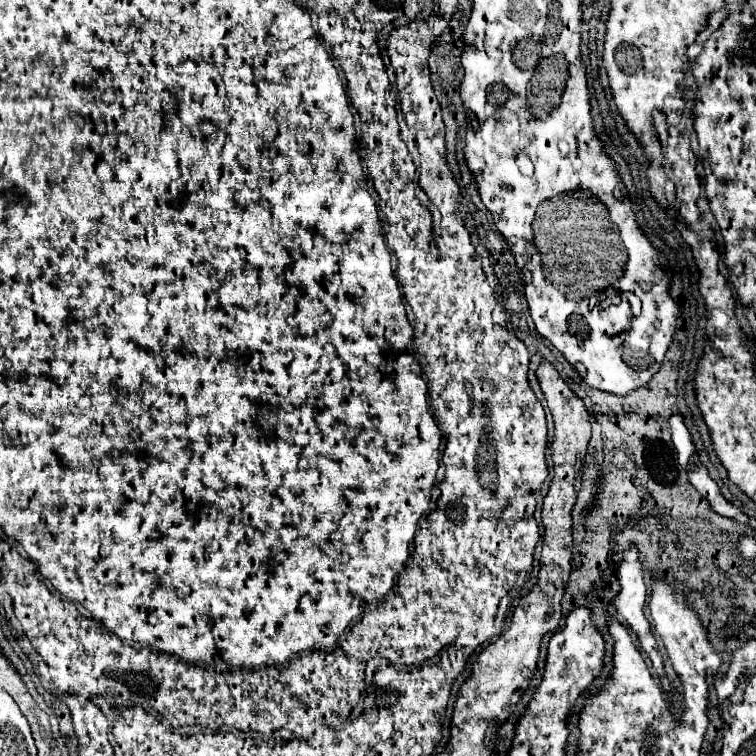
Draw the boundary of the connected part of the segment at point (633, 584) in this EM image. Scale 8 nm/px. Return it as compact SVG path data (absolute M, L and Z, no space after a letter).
M629 548L625 552L625 558L619 566L619 580L621 580L621 592L615 598L615 608L621 616L627 618L629 626L633 628L633 632L637 632L643 650L647 652L647 656L653 662L655 672L659 674L663 686L667 690L671 690L669 680L665 678L663 672L663 662L661 662L661 654L657 650L657 640L653 638L651 630L649 630L649 622L643 614L643 606L645 606L645 582L643 582L643 572L641 572L641 562L637 558L637 548Z

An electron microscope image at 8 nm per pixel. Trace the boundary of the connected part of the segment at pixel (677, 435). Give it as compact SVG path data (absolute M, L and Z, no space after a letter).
M673 414L669 418L669 424L671 424L671 440L673 440L673 446L677 450L677 456L679 456L679 464L689 464L689 458L691 458L691 434L687 430L687 426L683 424L683 418L679 414Z

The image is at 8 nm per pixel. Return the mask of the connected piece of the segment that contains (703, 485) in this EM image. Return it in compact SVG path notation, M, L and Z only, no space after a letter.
M706 467L694 471L688 470L690 483L695 487L698 493L709 502L709 506L711 506L719 516L733 518L733 520L737 520L737 522L749 526L749 518L747 518L745 514L741 514L735 506L731 506L731 504L723 498L716 482L714 482L708 474Z

